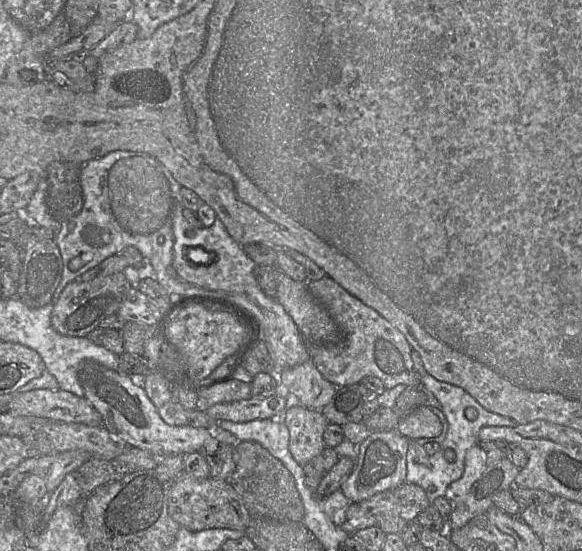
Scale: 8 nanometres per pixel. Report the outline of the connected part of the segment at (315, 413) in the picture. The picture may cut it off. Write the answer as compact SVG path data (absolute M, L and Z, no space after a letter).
M291 403L283 413L283 422L289 430L289 452L301 466L326 448L323 433L329 422L321 411Z

